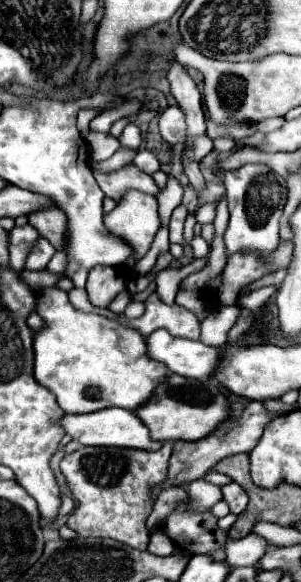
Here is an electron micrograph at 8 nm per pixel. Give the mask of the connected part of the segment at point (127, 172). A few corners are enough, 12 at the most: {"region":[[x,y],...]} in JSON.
{"region":[[135,165],[107,175],[95,173],[101,191],[119,203],[129,189],[161,191]]}

